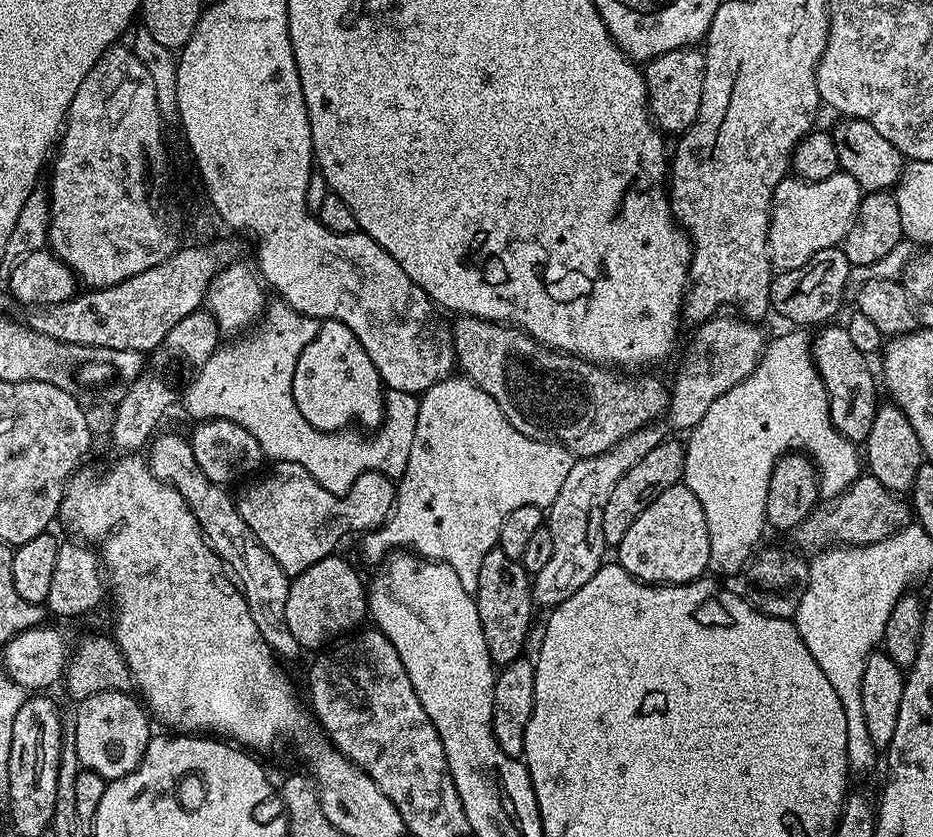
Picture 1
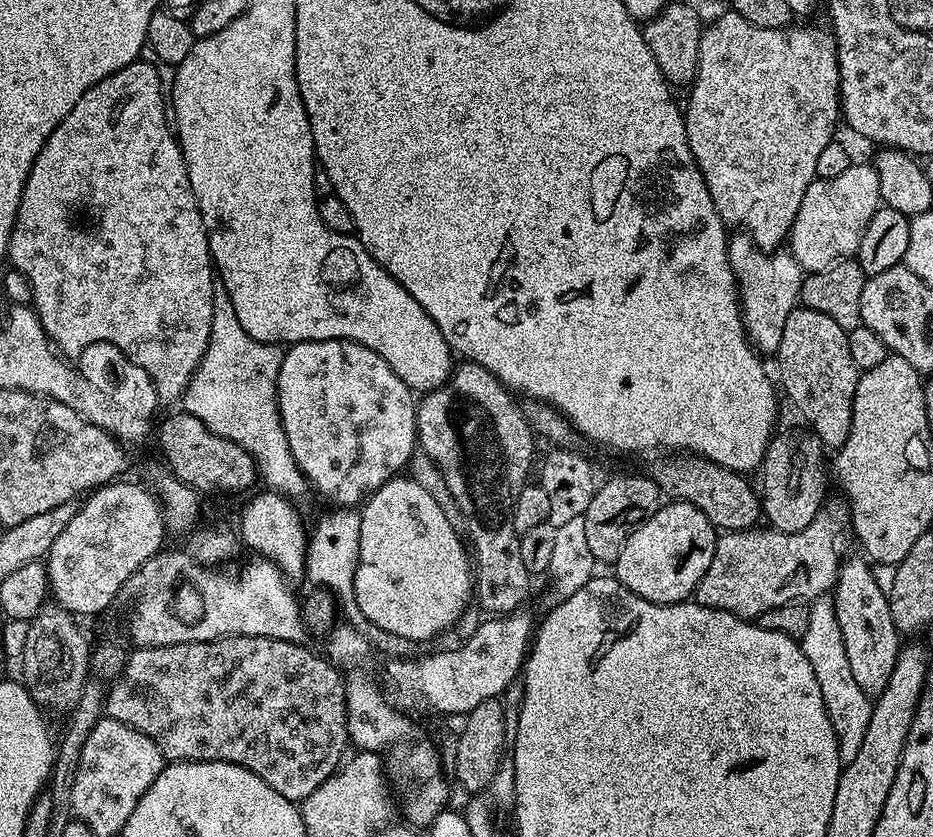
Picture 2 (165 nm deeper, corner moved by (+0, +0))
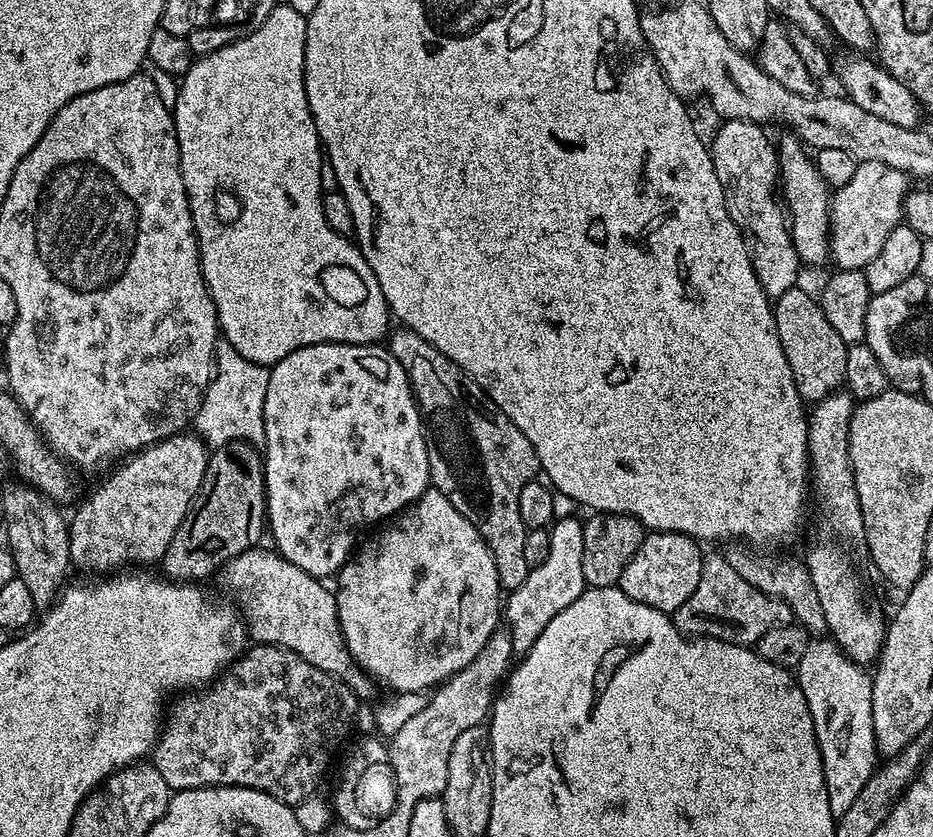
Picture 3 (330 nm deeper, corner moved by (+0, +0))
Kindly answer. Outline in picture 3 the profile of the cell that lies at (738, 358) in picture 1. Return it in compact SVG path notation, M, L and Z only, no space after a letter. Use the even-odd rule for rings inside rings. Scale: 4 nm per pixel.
M724 120L717 130L716 137L710 140L710 151L714 170L718 174L718 182L722 182L724 205L728 217L740 228L740 233L748 242L748 251L752 253L754 274L758 274L758 282L762 282L762 290L769 298L777 298L791 288L797 287L802 269L802 261L796 252L790 231L790 220L786 208L778 199L778 177L780 161L775 143L768 141L768 136L761 125L749 120Z

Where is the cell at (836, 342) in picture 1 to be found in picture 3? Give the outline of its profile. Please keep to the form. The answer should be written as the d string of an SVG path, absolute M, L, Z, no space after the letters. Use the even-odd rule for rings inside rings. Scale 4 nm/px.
M794 287L778 296L773 303L773 312L779 341L790 362L791 374L799 394L807 403L813 404L844 384L848 347L834 326L827 321L819 301L802 288Z

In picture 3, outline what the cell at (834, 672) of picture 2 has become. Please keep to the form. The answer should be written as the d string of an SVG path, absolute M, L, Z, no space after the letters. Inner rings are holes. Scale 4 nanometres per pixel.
M816 638L809 642L794 675L802 694L806 694L806 706L810 706L814 718L814 734L826 778L826 798L830 798L832 815L838 818L850 810L856 792L866 786L878 767L872 717L872 678L861 665L849 660L831 638Z

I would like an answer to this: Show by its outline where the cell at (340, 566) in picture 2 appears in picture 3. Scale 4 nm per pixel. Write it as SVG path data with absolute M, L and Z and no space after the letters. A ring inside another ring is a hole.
M220 338L216 341L214 370L193 420L195 433L212 450L232 441L245 440L249 444L261 445L265 438L264 406L271 369L242 358L228 340Z

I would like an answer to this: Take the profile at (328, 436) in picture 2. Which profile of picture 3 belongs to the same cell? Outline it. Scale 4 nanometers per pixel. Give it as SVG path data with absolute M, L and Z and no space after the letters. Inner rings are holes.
M311 344L286 354L286 358L271 365L270 369L264 406L265 438L262 443L266 532L270 540L272 536L276 543L273 544L275 551L286 558L286 562L298 566L298 570L306 570L306 574L311 576L332 578L353 555L361 539L360 532L366 531L371 524L379 525L403 512L409 504L415 504L417 498L430 487L426 442L420 426L420 410L412 394L412 383L408 381L408 371L404 366L388 353L387 347L380 344Z

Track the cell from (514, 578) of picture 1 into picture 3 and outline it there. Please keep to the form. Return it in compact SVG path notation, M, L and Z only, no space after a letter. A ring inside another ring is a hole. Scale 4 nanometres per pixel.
M403 326L393 327L386 337L386 347L388 353L408 371L408 381L412 383L412 394L420 410L420 426L426 442L431 487L446 494L454 510L458 510L458 514L466 517L478 534L482 534L494 558L494 570L498 570L501 589L511 590L522 586L529 570L525 557L528 529L522 522L522 514L518 514L518 494L526 482L537 479L540 466L534 446L530 446L530 438L526 438L526 434L522 434L522 430L518 430L518 426L514 426L514 422L502 414L498 405L457 364L416 336L414 330Z

